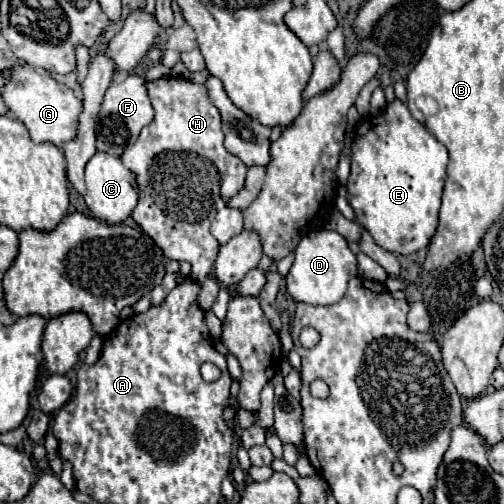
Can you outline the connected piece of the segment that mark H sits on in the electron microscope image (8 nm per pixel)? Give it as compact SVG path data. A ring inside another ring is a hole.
M166 76L146 86L156 110L154 120L140 132L136 144L122 154L122 162L136 176L140 192L132 220L158 244L166 258L190 262L190 276L202 284L220 248L210 234L210 222L228 202L222 188L244 188L246 166L224 148L222 116L210 102L204 84ZM228 180L234 180L234 184Z

